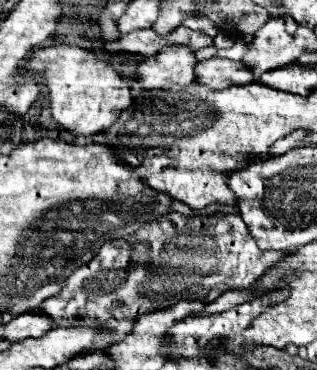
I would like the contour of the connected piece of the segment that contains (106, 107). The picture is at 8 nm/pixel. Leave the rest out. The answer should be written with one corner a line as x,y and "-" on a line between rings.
71,44
37,48
33,56
23,64
21,74
41,76
45,80
51,94
51,114
55,122
75,136
89,138
101,130
107,130
121,116
121,112
133,104
129,80
87,48

